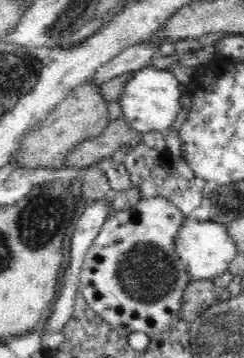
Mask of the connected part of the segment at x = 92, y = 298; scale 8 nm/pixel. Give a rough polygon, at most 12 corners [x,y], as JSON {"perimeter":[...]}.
{"perimeter":[[163,196],[104,222],[79,292],[105,323],[151,339],[191,281],[187,216]]}

